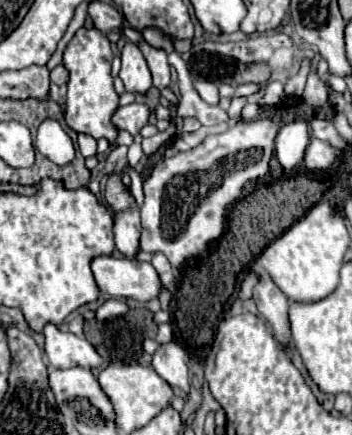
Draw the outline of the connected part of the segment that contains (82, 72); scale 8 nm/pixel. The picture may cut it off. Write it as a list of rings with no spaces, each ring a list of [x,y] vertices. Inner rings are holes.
[[[81,27],[63,51],[63,67],[67,67],[69,71],[65,123],[75,133],[85,133],[85,135],[91,135],[93,139],[105,137],[111,145],[115,145],[117,129],[111,125],[111,113],[119,107],[119,95],[113,89],[111,61],[113,61],[111,43],[95,27],[91,29]]]

